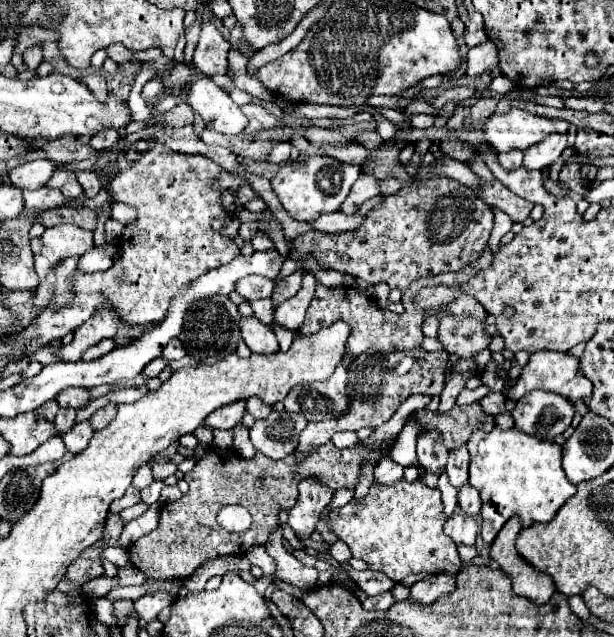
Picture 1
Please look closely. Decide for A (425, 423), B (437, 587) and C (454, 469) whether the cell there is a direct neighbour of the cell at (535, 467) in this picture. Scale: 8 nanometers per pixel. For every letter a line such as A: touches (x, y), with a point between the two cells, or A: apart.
A: touches (479, 429)
B: apart
C: touches (468, 463)

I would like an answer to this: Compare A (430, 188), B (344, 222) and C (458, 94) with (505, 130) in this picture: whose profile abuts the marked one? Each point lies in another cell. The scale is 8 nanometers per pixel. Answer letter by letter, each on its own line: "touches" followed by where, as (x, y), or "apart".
A: apart
B: apart
C: apart

